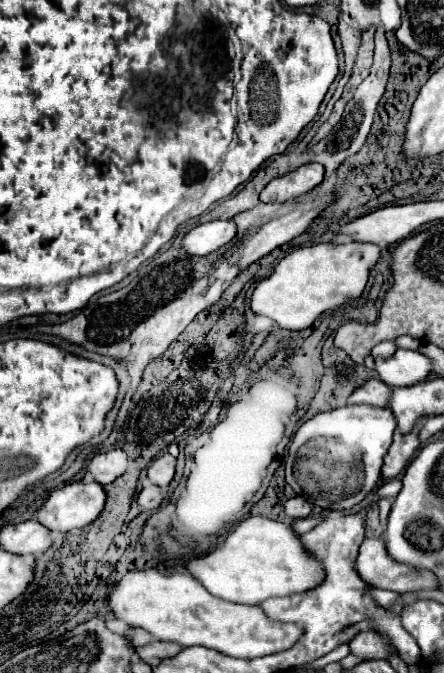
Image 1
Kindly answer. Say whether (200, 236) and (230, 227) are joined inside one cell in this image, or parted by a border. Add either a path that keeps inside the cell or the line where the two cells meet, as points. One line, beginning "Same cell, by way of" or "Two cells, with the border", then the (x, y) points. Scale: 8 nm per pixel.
Same cell, by way of (224, 236)

